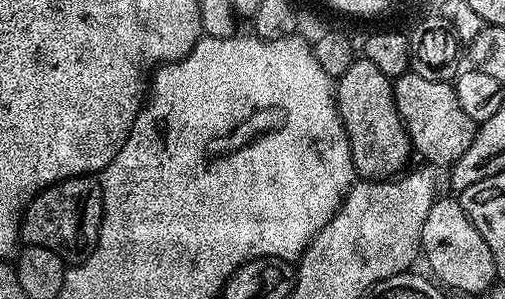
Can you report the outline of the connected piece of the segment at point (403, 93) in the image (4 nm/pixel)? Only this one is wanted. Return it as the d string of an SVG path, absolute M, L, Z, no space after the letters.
M411 71L393 77L392 83L396 110L410 136L411 149L417 155L419 152L427 165L449 169L468 150L476 131L474 120L464 114L456 99L453 83L432 82L432 78L420 78L420 74Z

